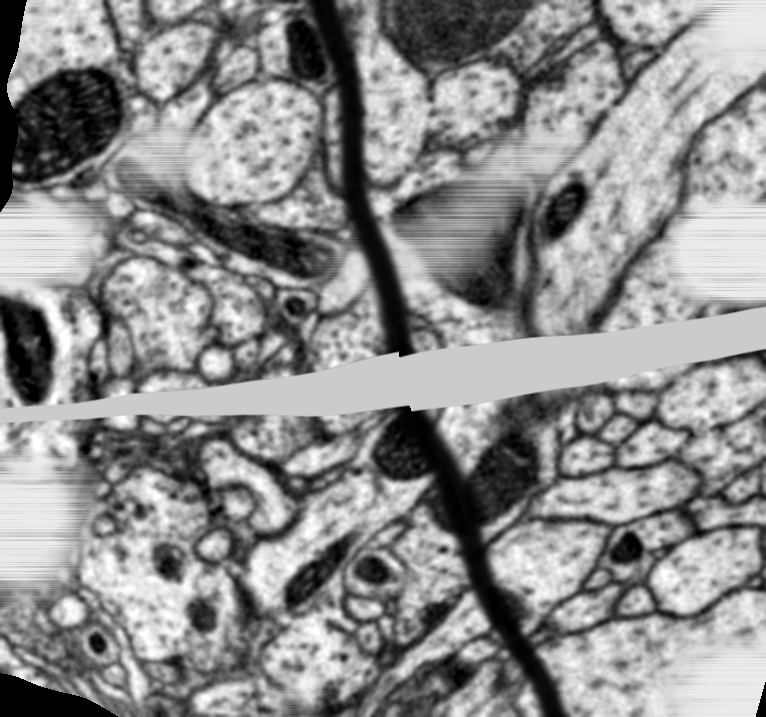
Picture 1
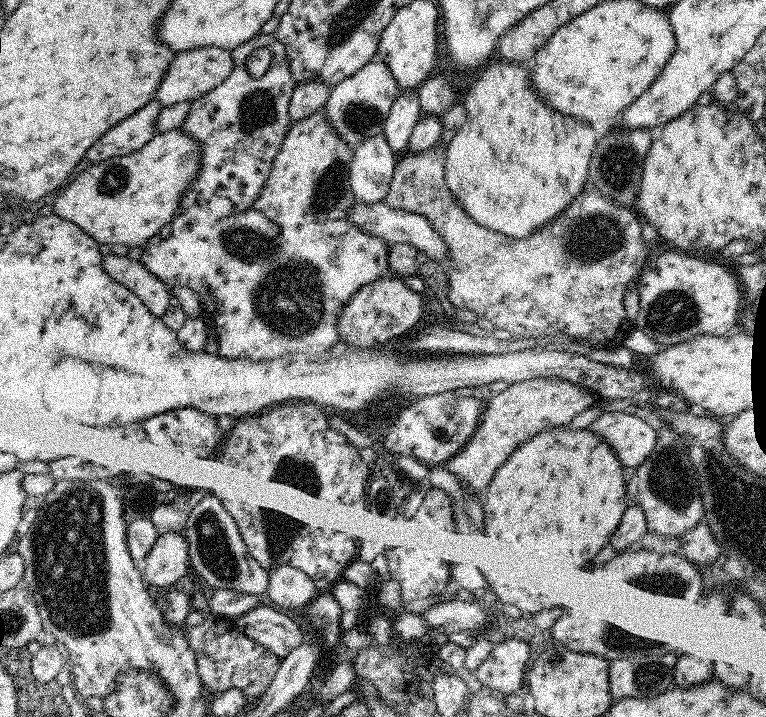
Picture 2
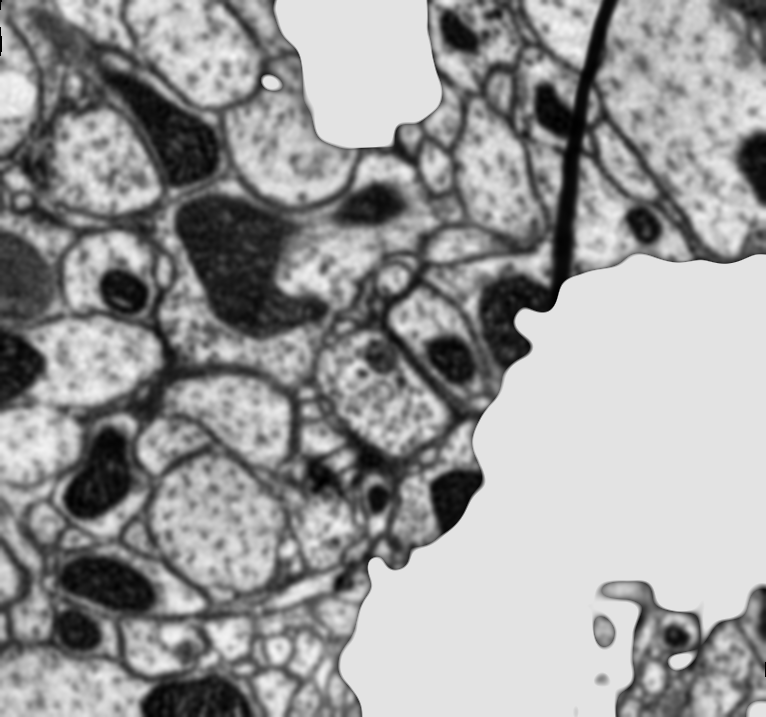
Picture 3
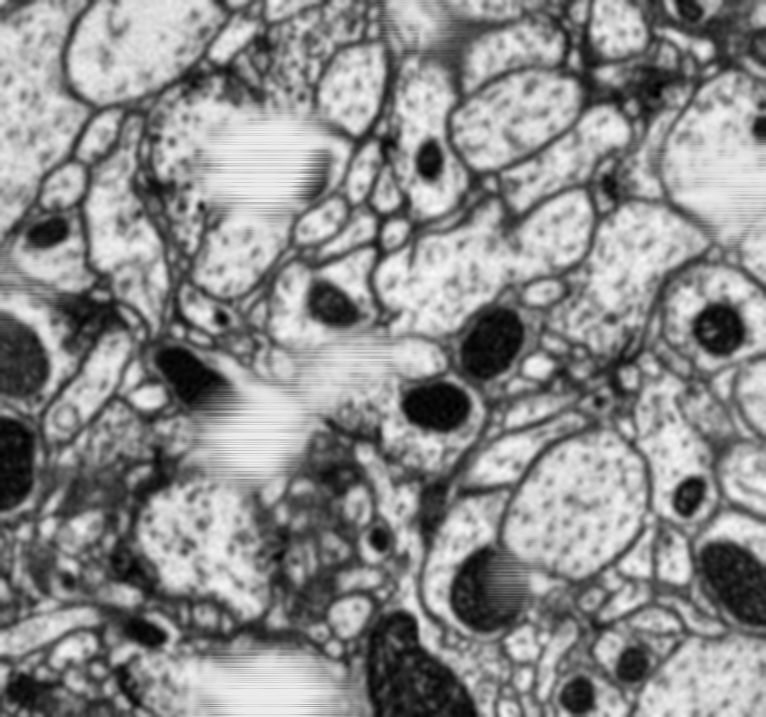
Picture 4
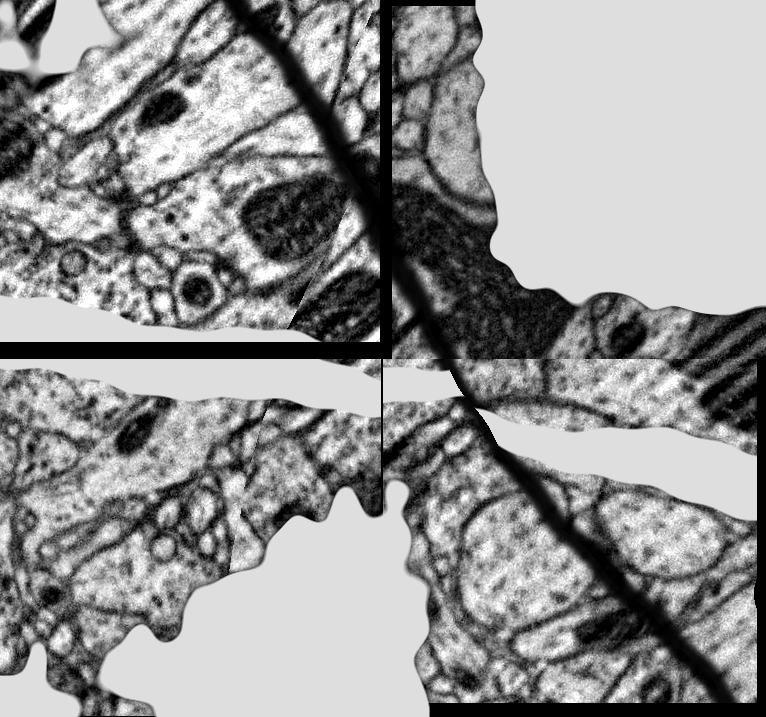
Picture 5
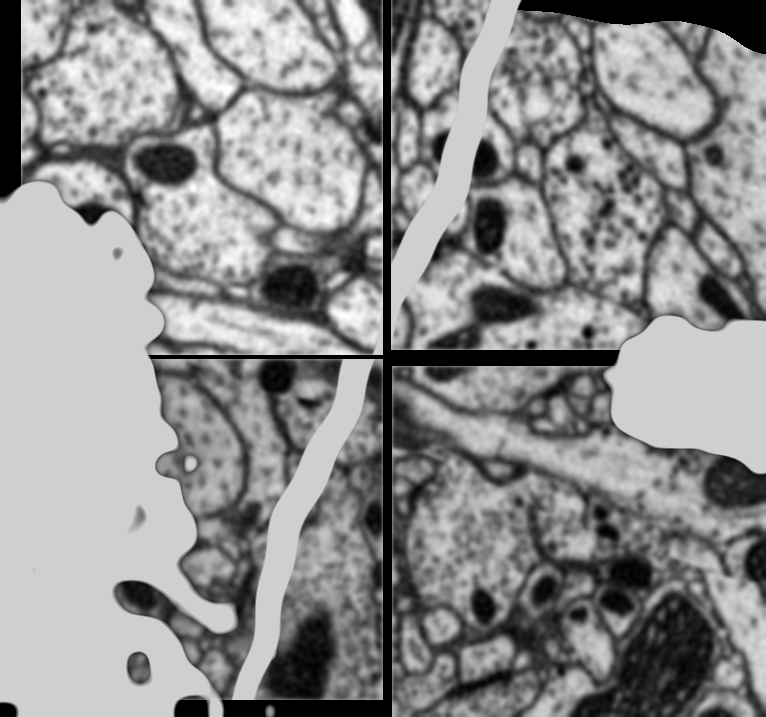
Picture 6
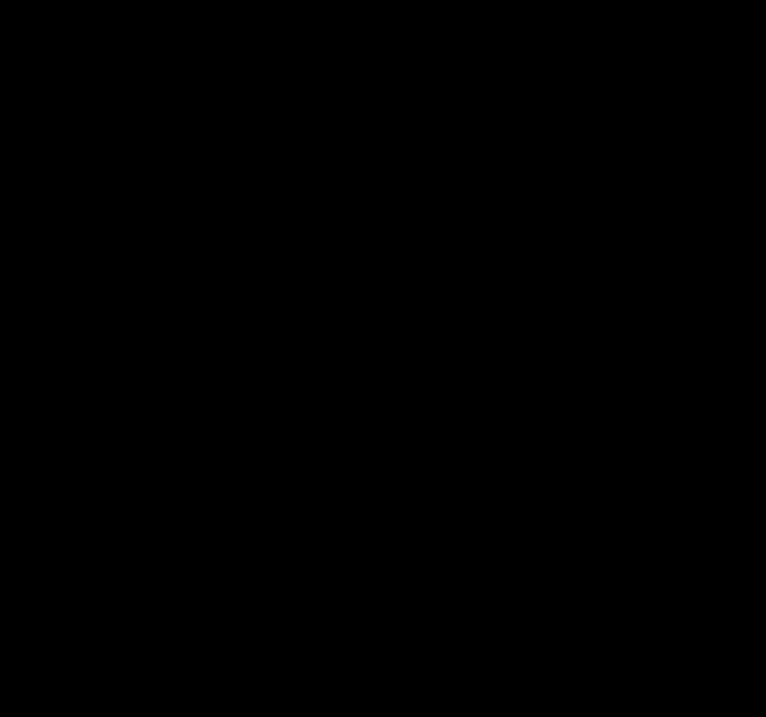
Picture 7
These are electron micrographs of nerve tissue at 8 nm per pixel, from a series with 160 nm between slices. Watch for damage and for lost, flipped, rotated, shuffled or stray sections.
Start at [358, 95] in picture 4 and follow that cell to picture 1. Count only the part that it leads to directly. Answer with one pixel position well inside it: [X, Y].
[711, 394]

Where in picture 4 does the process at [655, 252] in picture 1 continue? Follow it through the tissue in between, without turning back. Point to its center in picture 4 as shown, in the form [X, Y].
[453, 274]

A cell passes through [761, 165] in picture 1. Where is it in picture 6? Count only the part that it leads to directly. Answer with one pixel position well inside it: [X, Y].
[250, 22]

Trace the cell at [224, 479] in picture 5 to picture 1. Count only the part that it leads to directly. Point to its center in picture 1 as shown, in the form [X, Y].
[225, 466]

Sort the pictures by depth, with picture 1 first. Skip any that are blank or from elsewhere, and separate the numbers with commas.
1, 5, 3, 2, 6, 4

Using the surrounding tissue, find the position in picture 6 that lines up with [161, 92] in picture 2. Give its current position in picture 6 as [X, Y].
[671, 164]

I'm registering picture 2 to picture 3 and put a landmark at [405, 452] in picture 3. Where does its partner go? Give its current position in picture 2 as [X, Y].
[369, 431]

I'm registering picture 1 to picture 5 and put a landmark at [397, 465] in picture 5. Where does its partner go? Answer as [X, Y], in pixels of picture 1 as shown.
[320, 277]

